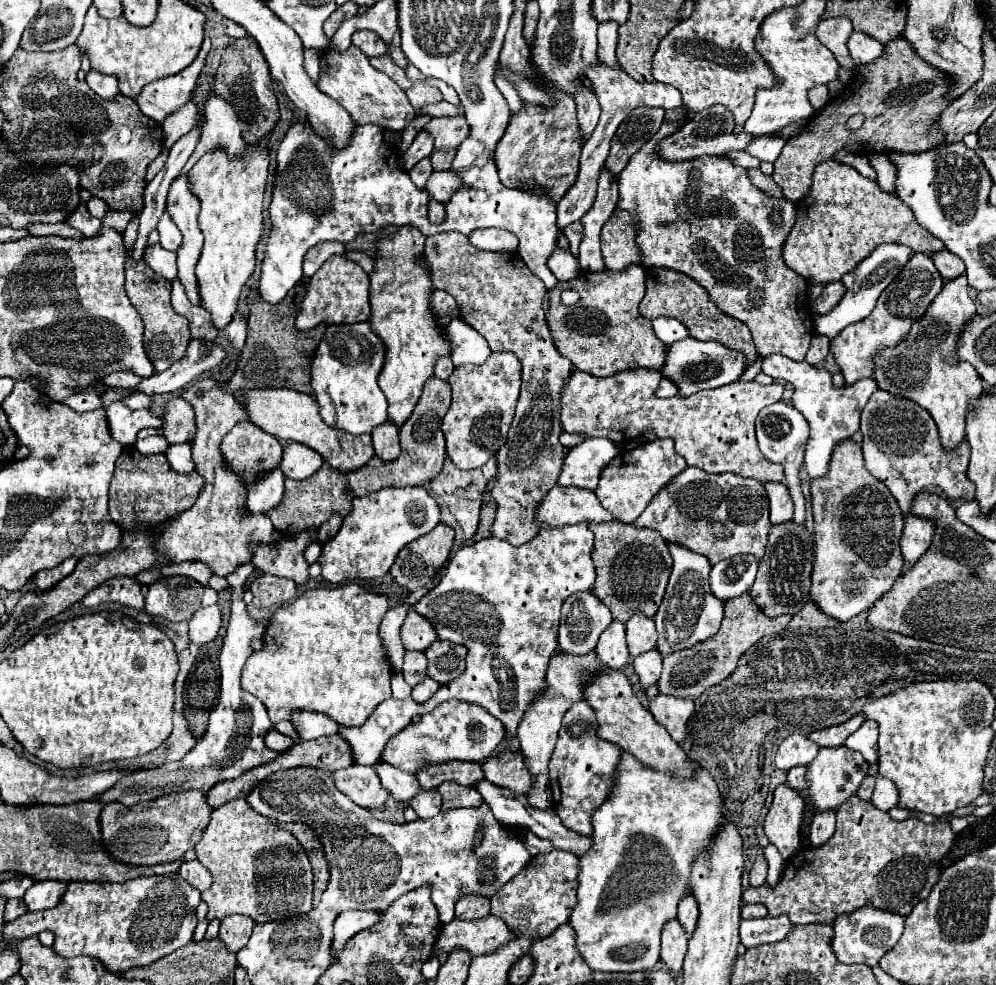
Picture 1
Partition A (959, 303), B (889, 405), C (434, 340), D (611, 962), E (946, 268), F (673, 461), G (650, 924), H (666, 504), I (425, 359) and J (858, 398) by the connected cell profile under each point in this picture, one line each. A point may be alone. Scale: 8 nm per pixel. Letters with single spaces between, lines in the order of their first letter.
A
B
C I
D G
E
F
H
J

